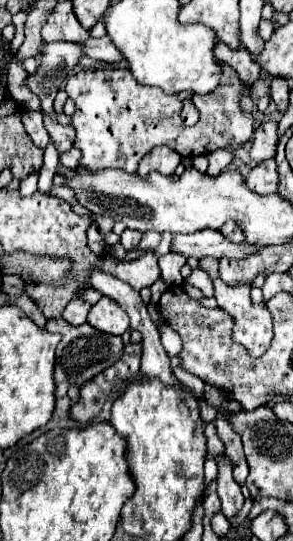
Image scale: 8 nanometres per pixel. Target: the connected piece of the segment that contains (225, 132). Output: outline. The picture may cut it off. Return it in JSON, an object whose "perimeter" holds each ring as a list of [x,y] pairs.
{"perimeter":[[[230,65],[224,67],[226,79],[218,91],[202,97],[194,95],[194,105],[200,111],[200,121],[194,127],[186,127],[180,119],[182,99],[186,99],[188,93],[166,95],[160,87],[140,85],[128,69],[88,69],[72,75],[66,83],[66,93],[76,103],[76,111],[70,119],[76,129],[74,147],[82,153],[80,169],[122,169],[126,173],[136,173],[140,159],[156,145],[168,145],[182,157],[196,157],[228,145],[238,147],[250,141],[254,133],[254,121],[240,121],[248,115],[240,109],[242,81]]]}

